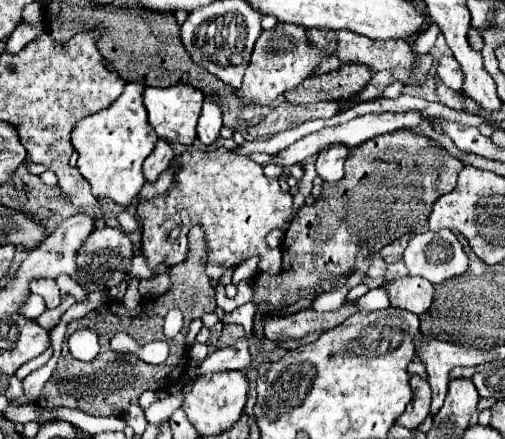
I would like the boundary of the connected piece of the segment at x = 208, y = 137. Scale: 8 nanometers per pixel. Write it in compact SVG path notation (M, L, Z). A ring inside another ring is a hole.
M204 96L204 108L202 116L198 120L198 140L206 146L214 144L222 128L222 114L216 102L212 102L210 96Z

